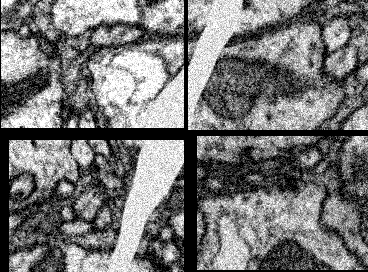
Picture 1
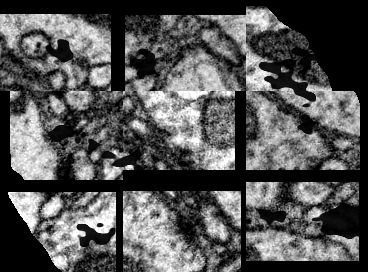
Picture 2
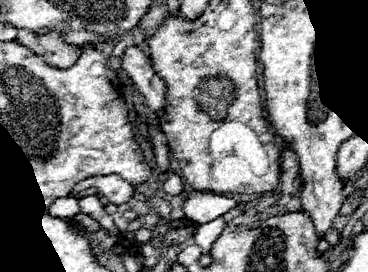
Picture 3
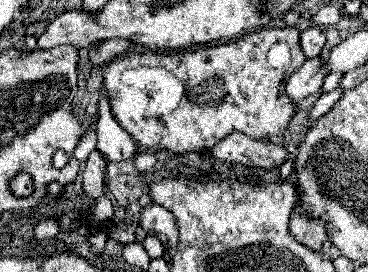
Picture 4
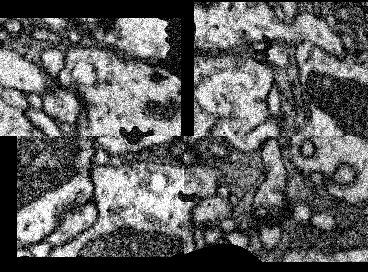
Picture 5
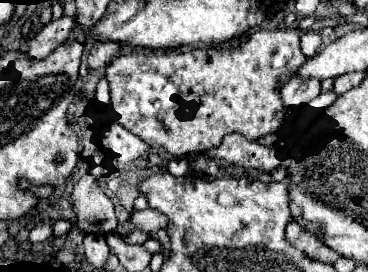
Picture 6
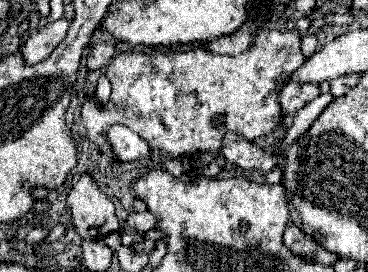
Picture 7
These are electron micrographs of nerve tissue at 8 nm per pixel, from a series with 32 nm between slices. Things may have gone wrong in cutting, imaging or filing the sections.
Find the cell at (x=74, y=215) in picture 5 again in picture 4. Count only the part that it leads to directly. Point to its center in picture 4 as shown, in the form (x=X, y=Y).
(x=311, y=232)

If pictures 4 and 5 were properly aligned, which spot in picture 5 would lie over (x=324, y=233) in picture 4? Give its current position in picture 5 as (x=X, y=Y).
(x=60, y=217)

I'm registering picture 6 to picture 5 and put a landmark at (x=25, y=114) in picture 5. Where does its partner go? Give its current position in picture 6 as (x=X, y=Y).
(x=339, y=96)

